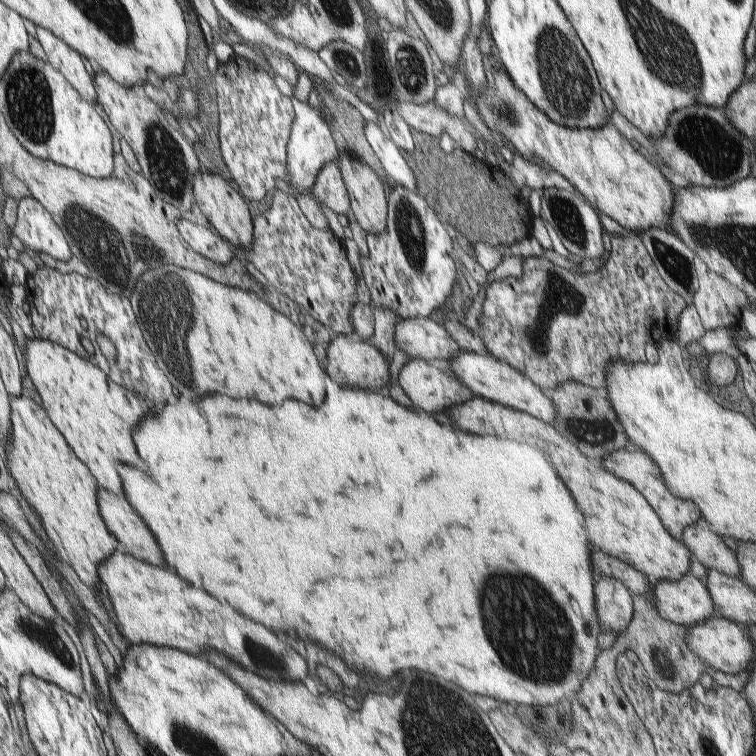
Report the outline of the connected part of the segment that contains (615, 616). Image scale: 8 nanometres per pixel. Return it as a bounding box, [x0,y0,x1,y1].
[595,576,632,637]

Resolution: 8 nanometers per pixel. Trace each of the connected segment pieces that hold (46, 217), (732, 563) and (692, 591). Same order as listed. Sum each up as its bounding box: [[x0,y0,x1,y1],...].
[[12,197,75,262],[686,516,741,578],[653,573,716,628]]

